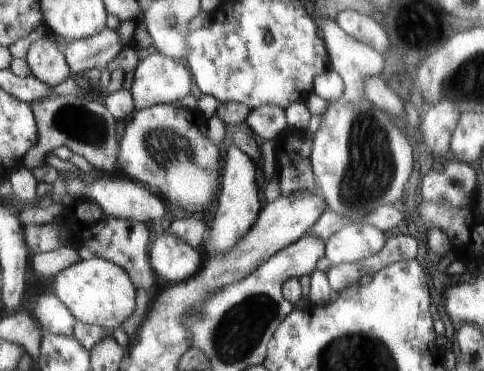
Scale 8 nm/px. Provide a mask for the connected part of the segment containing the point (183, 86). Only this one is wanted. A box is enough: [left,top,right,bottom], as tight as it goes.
[130,49,193,111]

